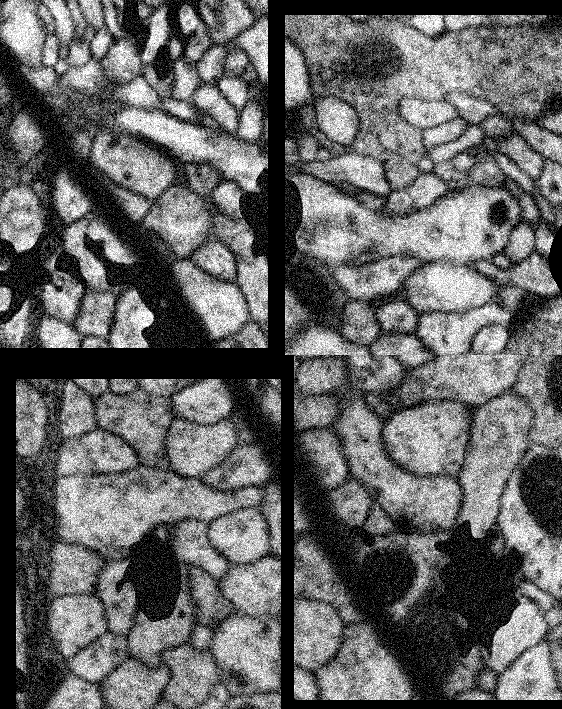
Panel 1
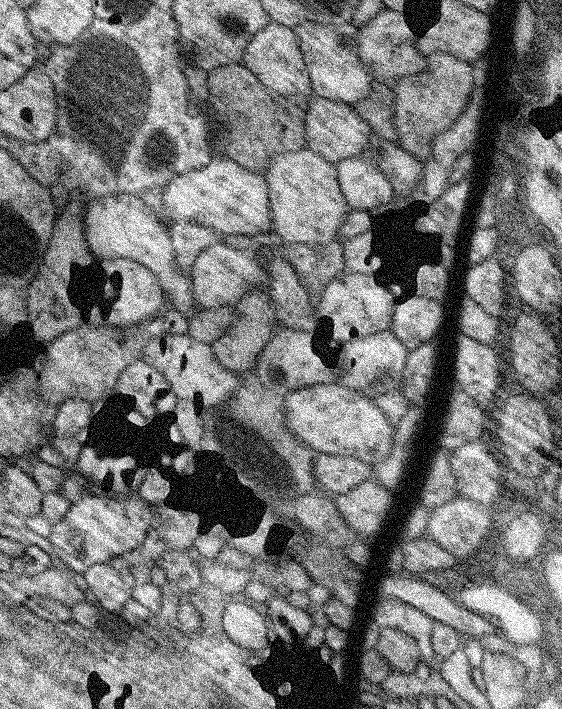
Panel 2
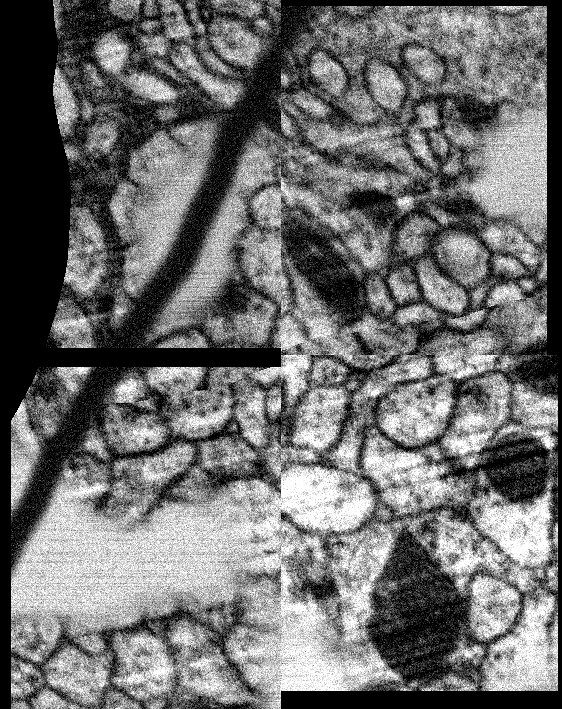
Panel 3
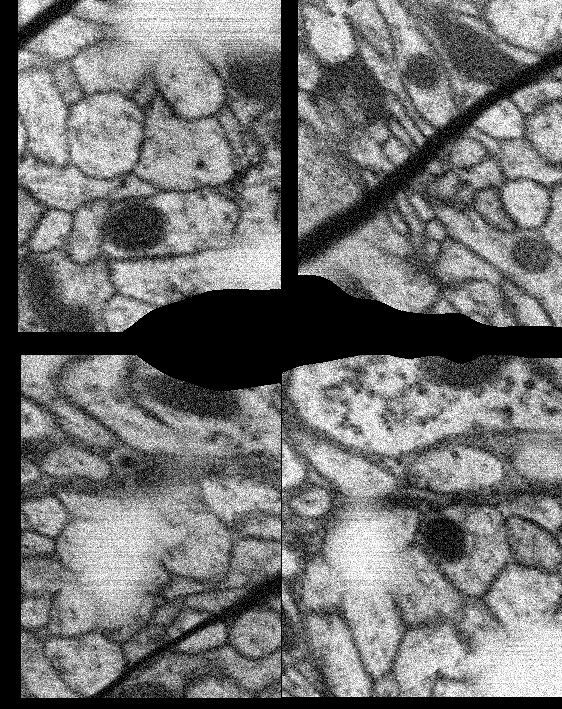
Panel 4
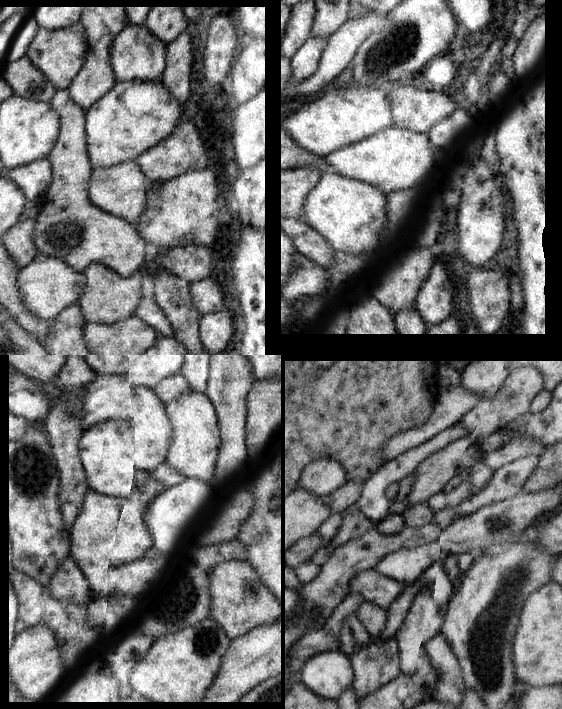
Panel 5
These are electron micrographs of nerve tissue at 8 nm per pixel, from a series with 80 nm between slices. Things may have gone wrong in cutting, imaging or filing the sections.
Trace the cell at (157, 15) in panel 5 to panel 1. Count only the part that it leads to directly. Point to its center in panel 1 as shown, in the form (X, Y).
(59, 339)

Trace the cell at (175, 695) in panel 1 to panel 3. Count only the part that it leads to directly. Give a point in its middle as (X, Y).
(143, 669)

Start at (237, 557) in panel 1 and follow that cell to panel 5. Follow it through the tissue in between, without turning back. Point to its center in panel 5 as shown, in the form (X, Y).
(28, 130)

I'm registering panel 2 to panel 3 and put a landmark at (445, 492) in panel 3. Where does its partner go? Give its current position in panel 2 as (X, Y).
(77, 218)

